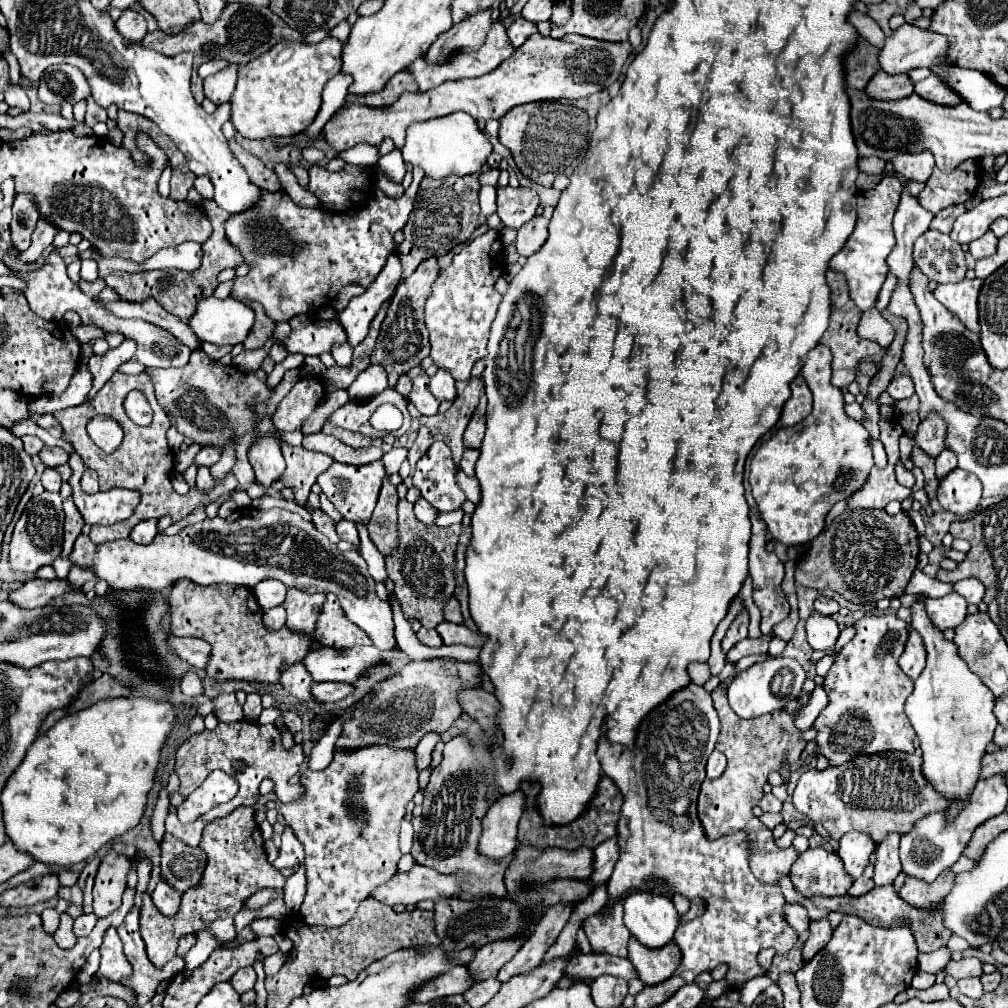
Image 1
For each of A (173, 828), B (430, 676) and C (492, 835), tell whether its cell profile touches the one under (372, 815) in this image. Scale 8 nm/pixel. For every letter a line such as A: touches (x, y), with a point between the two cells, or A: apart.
A: touches (295, 800)
B: touches (375, 745)
C: apart

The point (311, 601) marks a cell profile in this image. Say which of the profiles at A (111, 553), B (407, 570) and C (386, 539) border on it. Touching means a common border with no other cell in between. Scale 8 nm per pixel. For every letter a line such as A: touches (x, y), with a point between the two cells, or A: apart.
A: touches (305, 591)
B: apart
C: apart

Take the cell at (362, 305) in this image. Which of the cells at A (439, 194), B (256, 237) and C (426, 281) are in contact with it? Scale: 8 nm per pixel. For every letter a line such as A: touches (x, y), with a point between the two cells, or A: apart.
A: touches (400, 263)
B: touches (381, 269)
C: touches (396, 288)

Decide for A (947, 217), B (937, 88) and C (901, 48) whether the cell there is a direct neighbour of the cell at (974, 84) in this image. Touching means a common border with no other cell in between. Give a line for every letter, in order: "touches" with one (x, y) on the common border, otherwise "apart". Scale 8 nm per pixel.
A: apart
B: touches (948, 85)
C: touches (941, 66)

